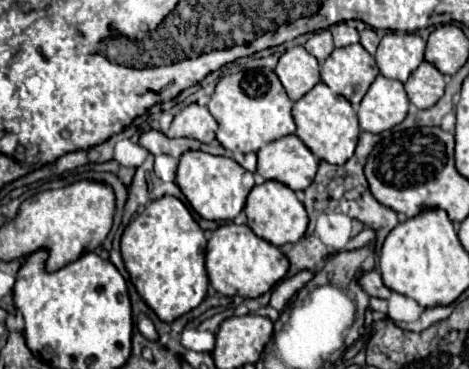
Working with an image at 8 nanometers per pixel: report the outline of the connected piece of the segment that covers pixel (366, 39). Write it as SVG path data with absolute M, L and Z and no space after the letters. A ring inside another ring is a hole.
M366 28L366 30L360 32L360 44L362 44L370 54L376 52L378 42L380 42L380 38L378 38L378 34L376 34L372 28Z

